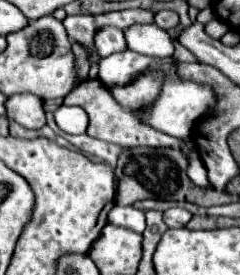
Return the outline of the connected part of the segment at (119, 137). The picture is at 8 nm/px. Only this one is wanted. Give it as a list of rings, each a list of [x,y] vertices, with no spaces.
[[[87,80],[81,82],[77,88],[73,88],[67,96],[65,96],[65,104],[69,106],[81,106],[87,114],[89,114],[89,128],[87,134],[91,134],[93,138],[105,140],[105,142],[113,142],[117,146],[123,148],[135,148],[135,146],[153,146],[153,148],[183,148],[185,144],[179,138],[161,134],[157,130],[153,130],[151,126],[145,126],[139,116],[135,116],[131,110],[125,110],[121,106],[117,106],[113,102],[113,96],[109,94],[109,90],[99,82],[99,80]]]

